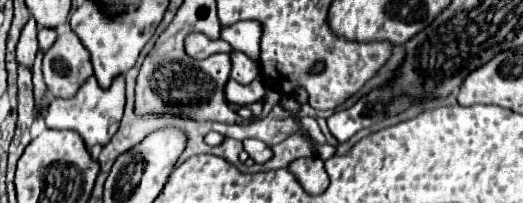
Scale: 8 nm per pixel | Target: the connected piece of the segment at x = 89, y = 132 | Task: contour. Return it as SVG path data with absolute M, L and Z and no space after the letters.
M91 76L71 98L53 98L47 112L45 124L55 130L75 130L85 140L85 146L91 150L95 144L105 146L111 136L117 132L125 106L125 80L123 76L115 76L109 88L101 88L97 78Z

